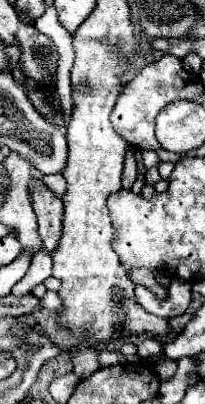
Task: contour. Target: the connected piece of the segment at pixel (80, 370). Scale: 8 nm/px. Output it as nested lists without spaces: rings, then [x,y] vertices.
[[[94,346],[72,352],[74,370],[76,370],[76,376],[80,380],[84,380],[86,376],[90,376],[94,370],[98,370],[98,360],[96,358],[98,358],[98,350]]]

